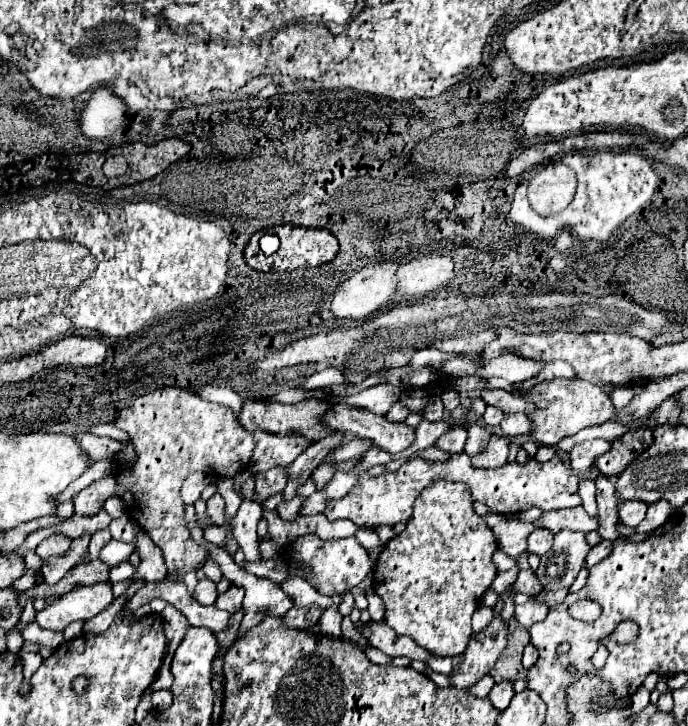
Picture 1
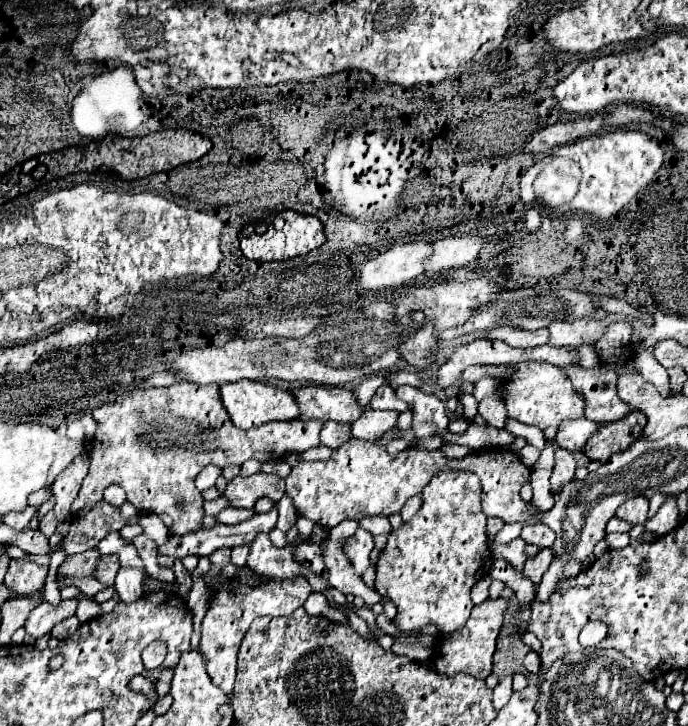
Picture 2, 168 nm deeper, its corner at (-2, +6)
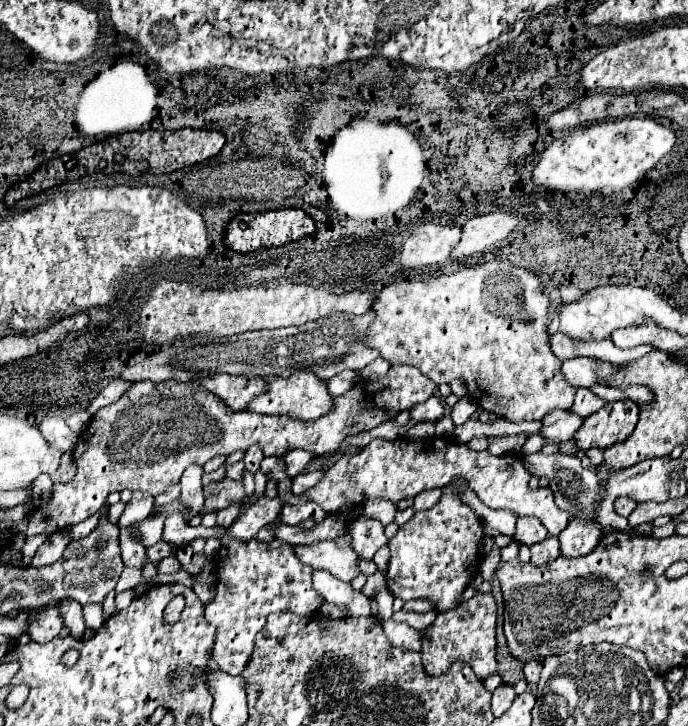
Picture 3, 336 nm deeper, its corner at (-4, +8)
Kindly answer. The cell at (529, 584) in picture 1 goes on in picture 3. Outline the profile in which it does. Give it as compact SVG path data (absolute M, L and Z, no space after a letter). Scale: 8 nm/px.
M549 536L543 542L533 544L529 548L531 548L531 562L535 566L543 566L543 564L559 558L559 540L555 536Z

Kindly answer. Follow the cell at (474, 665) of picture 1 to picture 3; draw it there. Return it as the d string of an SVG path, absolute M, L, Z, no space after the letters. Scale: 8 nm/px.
M477 593L463 602L461 608L445 614L437 614L435 622L423 632L421 660L425 672L431 676L445 674L453 662L467 662L473 672L483 680L495 672L495 614L497 604L491 593Z

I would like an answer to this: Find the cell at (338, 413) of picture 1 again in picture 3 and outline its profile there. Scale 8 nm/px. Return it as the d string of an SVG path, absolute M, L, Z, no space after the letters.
M299 370L287 378L275 378L269 384L269 392L265 392L265 396L257 396L257 400L249 404L249 410L257 414L275 414L295 418L301 422L313 422L333 410L333 400L335 396L327 390L325 380L317 378L311 370Z

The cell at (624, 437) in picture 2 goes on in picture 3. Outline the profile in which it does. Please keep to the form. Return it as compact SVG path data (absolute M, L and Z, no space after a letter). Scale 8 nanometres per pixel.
M629 400L607 402L601 412L591 414L585 418L581 432L575 436L575 444L581 450L591 448L609 448L617 442L623 442L635 428L639 418L639 406Z

